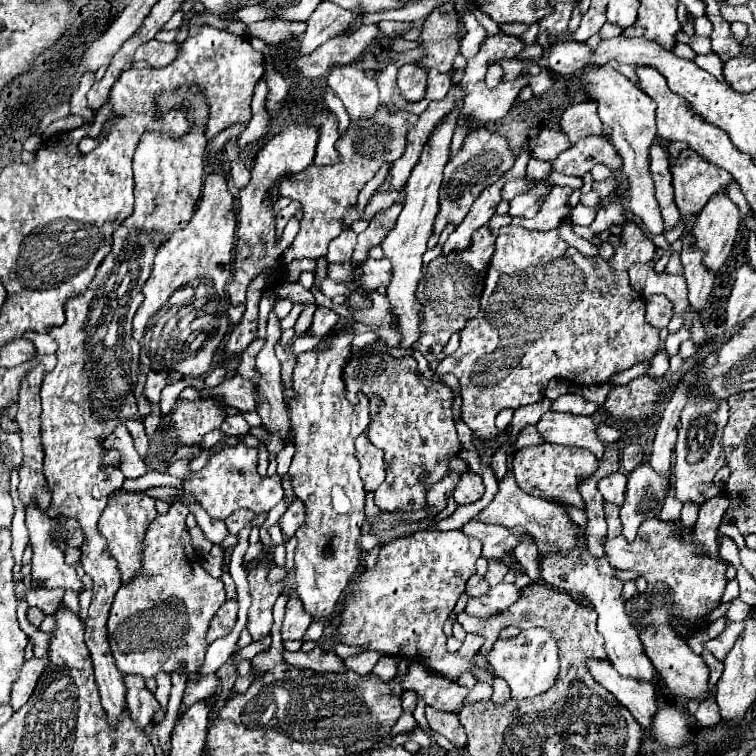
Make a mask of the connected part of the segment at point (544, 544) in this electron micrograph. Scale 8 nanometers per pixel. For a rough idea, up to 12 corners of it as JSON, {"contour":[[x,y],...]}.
{"contour":[[511,462],[475,520],[525,528],[541,556],[587,538],[563,506],[521,492]]}

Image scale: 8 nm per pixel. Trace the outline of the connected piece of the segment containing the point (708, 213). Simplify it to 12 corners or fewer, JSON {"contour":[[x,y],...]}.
{"contour":[[725,192],[697,214],[691,238],[717,272],[737,236],[739,210]]}

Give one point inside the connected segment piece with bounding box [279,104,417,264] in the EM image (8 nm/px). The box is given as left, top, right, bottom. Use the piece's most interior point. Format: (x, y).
(327, 193)

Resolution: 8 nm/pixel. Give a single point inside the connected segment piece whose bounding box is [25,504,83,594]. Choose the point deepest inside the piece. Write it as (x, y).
(49, 570)

